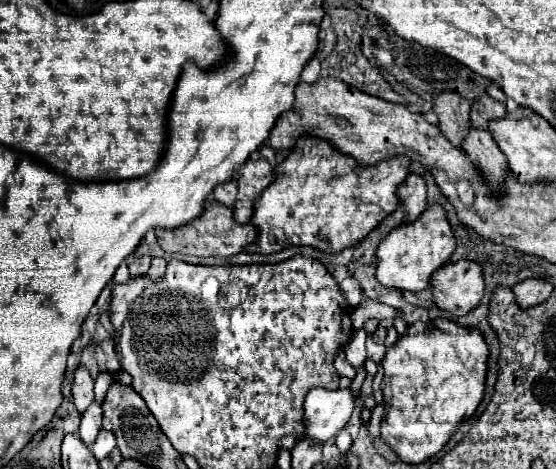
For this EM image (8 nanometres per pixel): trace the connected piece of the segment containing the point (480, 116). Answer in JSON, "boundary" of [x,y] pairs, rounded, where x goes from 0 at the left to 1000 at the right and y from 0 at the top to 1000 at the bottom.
{"boundary":[[[869,203],[847,228],[847,267],[854,275],[879,275],[883,258],[905,254],[908,245],[912,245],[912,232],[905,220],[894,220],[887,207]]]}

